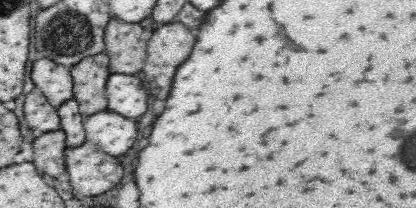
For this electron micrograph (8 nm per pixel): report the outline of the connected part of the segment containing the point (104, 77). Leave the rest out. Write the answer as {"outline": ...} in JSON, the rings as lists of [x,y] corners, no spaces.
{"outline":[[[88,56],[70,67],[74,78],[74,98],[80,104],[80,112],[92,116],[107,108],[104,88],[110,76],[108,56]]]}

